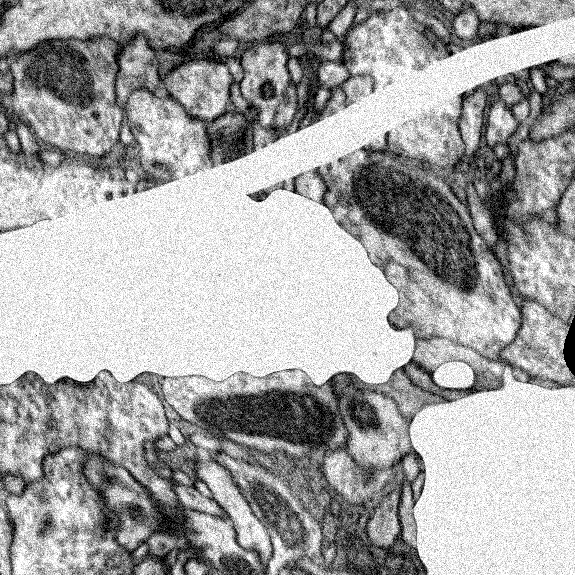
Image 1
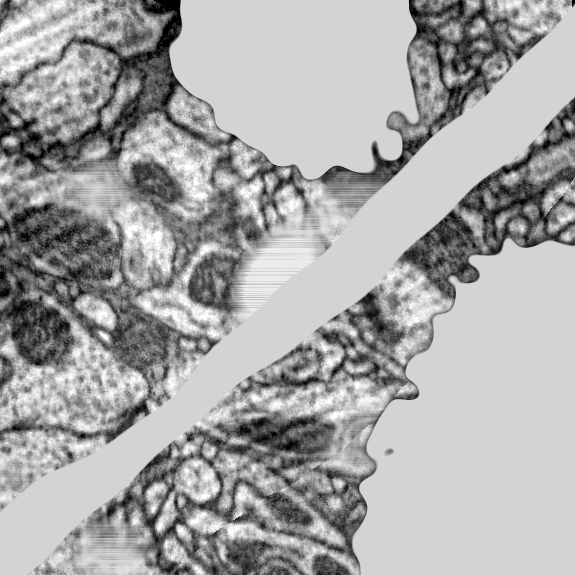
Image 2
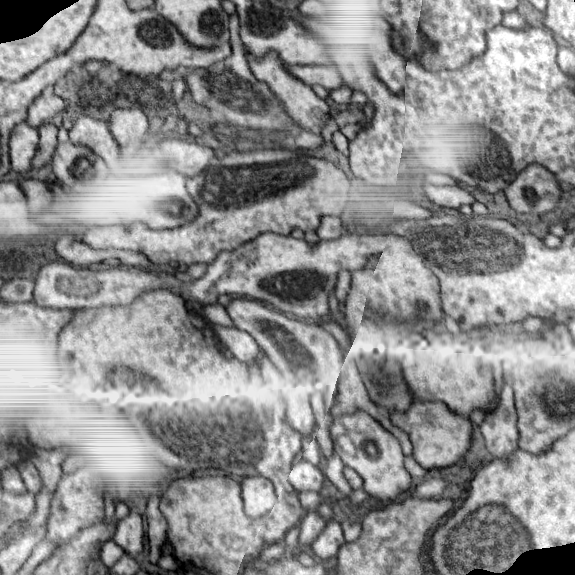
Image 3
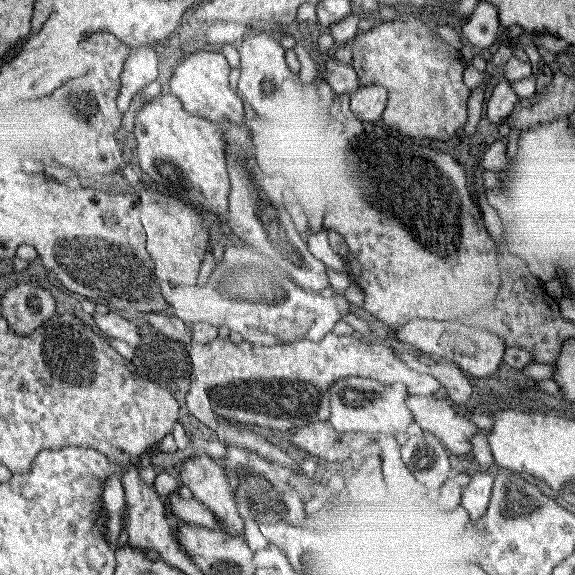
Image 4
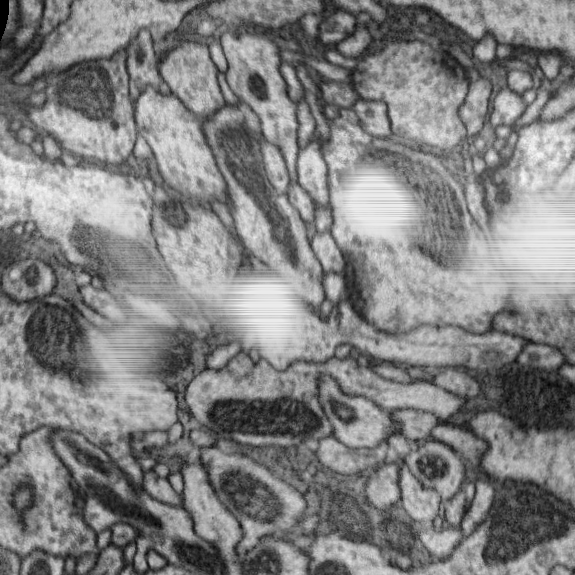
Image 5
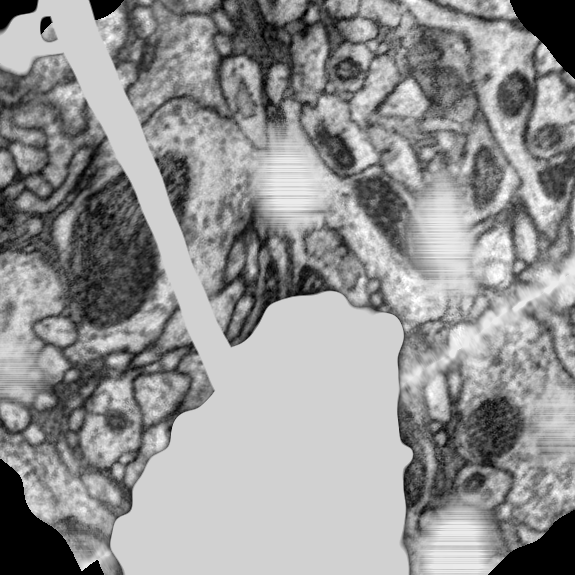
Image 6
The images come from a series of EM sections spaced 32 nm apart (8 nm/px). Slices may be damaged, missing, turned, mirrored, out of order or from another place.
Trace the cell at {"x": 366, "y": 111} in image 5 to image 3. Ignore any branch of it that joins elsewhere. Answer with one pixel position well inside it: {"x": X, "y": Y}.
{"x": 258, "y": 498}

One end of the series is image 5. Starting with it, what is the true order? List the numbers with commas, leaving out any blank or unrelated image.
5, 1, 3, 4, 6, 2

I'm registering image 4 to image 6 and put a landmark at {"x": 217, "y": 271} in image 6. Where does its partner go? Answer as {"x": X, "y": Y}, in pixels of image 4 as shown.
{"x": 340, "y": 222}

